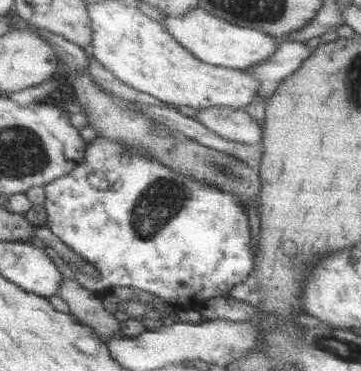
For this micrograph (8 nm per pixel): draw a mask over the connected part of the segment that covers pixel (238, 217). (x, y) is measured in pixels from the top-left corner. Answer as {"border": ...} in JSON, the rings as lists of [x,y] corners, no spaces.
{"border":[[[99,136],[90,141],[86,159],[87,161],[84,161],[78,169],[68,173],[68,176],[60,177],[60,180],[54,181],[54,183],[50,183],[45,187],[47,193],[45,208],[49,215],[47,226],[68,247],[101,272],[101,278],[93,278],[88,274],[76,272],[75,278],[81,284],[86,284],[92,291],[102,291],[107,286],[110,288],[118,286],[137,288],[139,291],[144,290],[154,293],[169,306],[192,307],[194,303],[200,303],[200,301],[208,302],[214,297],[230,296],[232,289],[236,289],[240,283],[244,283],[252,277],[252,271],[254,271],[257,264],[257,255],[254,246],[254,235],[252,235],[252,225],[250,225],[250,215],[248,215],[248,208],[240,202],[240,198],[234,192],[224,192],[222,188],[216,188],[212,184],[192,180],[192,178],[180,174],[160,162],[156,162],[156,159],[153,159],[149,153],[141,153],[141,151],[137,151],[137,149],[133,149],[133,147],[129,147],[129,145],[117,139]]]}

